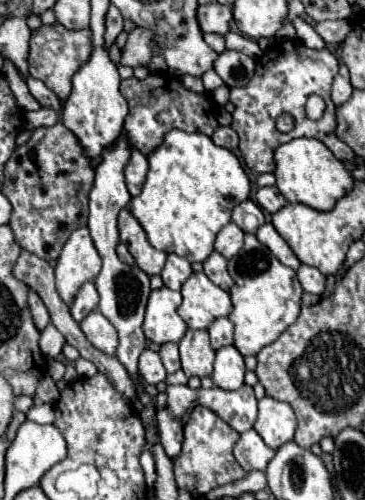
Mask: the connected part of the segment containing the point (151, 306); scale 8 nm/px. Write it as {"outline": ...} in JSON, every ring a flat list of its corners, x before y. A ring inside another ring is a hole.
{"outline":[[169,288,153,290,147,304,147,314,143,322,145,338,155,344,179,342,187,330,187,324,177,314,181,304,181,294]]}

